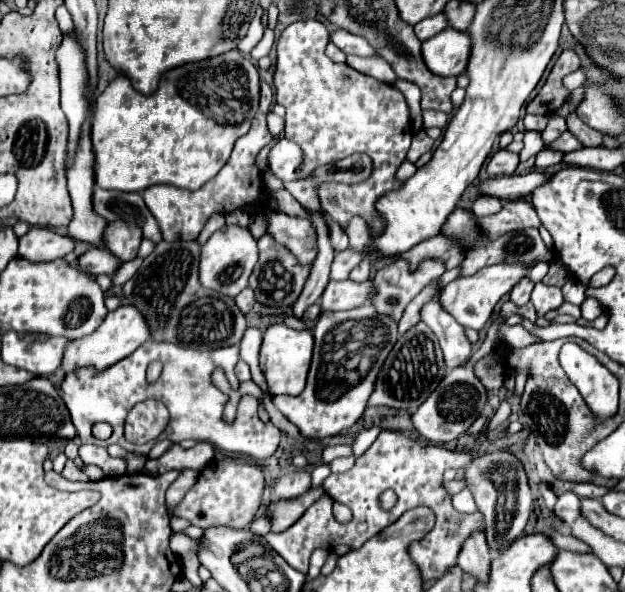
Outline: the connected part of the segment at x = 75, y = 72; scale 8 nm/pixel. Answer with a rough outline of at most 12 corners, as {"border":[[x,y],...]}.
{"border":[[65,36],[57,62],[61,108],[69,120],[69,160],[89,114],[85,56]]}

